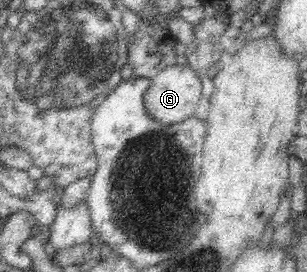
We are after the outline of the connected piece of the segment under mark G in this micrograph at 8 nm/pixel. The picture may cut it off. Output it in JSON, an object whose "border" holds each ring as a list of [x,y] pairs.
{"border":[[[173,63],[162,68],[152,79],[151,84],[145,93],[144,102],[146,112],[165,124],[175,124],[193,117],[202,97],[202,82],[193,67],[186,64]]]}

